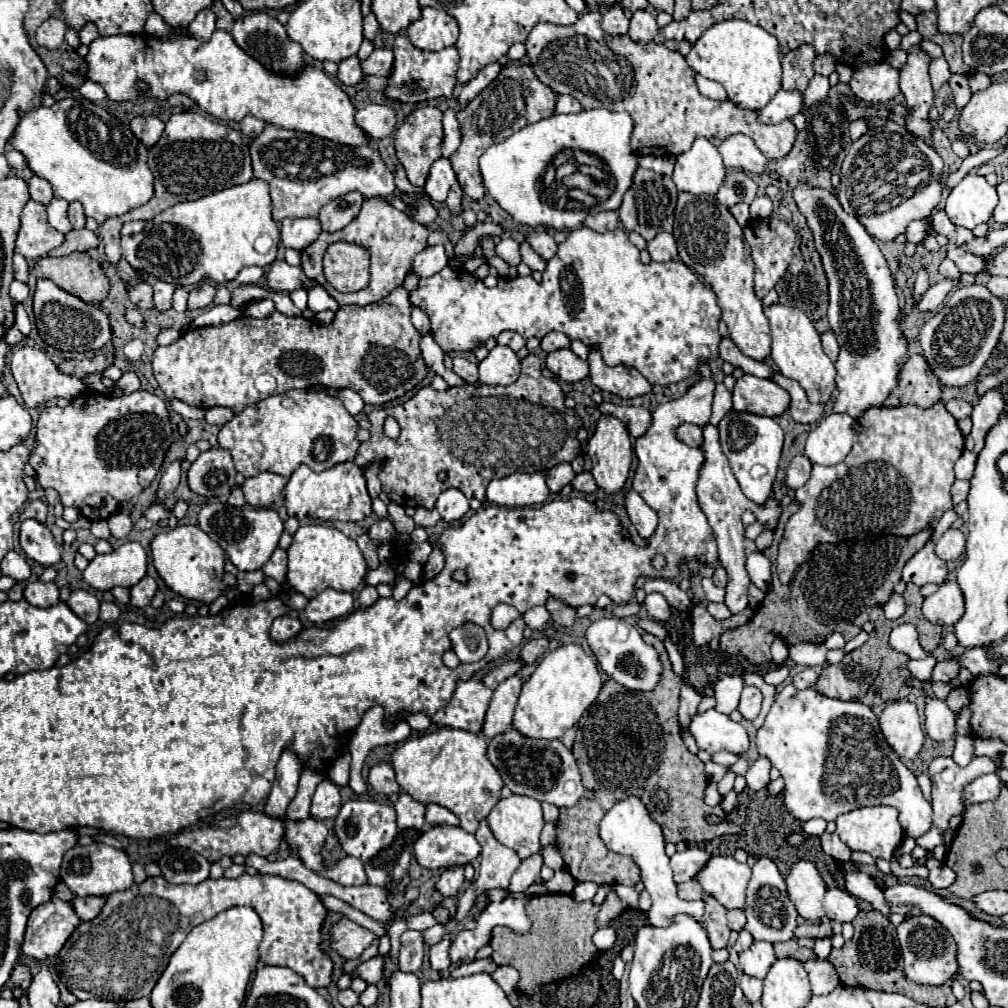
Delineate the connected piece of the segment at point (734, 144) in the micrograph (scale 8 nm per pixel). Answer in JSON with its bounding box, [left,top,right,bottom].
[719,134,767,174]

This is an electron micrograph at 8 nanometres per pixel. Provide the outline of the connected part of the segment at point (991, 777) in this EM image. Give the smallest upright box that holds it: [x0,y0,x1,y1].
[965,774,1005,806]

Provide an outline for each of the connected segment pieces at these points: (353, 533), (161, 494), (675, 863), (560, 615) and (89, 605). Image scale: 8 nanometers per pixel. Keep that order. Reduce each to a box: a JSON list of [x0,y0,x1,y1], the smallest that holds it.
[[329,522,367,538],[155,460,181,502],[671,848,709,882],[547,600,575,628],[67,590,99,624]]

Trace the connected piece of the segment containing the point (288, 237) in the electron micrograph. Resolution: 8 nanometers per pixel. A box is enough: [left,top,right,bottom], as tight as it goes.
[281,218,321,250]

